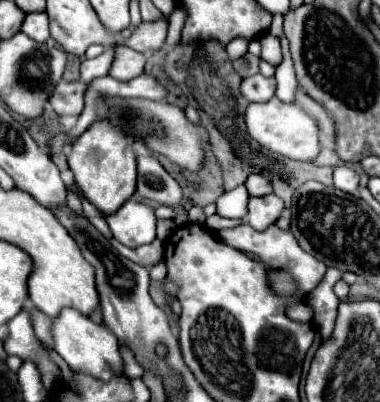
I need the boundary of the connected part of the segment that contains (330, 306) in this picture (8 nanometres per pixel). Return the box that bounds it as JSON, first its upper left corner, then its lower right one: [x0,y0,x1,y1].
[307,267,341,341]

